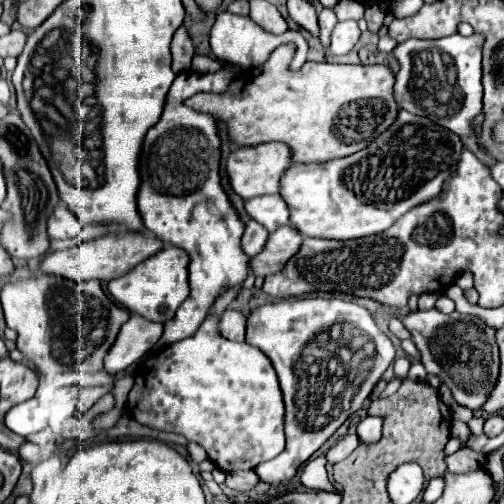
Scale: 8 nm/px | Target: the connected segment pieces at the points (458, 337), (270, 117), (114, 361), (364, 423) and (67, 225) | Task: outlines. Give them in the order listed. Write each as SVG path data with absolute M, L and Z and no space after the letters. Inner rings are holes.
M438 309L414 311L400 317L400 321L412 333L412 339L422 353L422 363L426 371L440 377L452 389L452 395L460 405L466 405L474 411L480 409L488 401L488 395L492 393L492 387L496 385L500 373L500 351L496 347L494 333L496 329L488 327L476 315L464 315L462 321L462 313L452 311L450 315L444 315Z
M276 53L258 71L252 69L238 77L238 81L234 79L226 93L196 93L186 99L184 105L202 113L214 113L220 121L228 125L232 141L242 147L268 141L286 143L292 149L292 159L298 163L320 163L336 157L348 157L368 147L396 121L400 107L394 99L394 71L388 65L338 65L306 61L302 69L292 71L290 61L290 57L278 57Z
M132 315L122 327L116 343L104 355L104 371L114 375L138 361L162 335L162 323L152 323L140 315Z
M366 417L358 423L358 439L360 443L378 443L380 441L380 435L382 435L382 419L380 417Z
M56 207L52 217L48 219L48 235L50 239L70 239L70 237L78 237L82 225L76 219L76 215L72 215L72 211L68 211L68 207Z

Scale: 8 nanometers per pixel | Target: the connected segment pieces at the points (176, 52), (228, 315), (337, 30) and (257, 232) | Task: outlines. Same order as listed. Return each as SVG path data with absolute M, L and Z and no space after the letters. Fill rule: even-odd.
M186 27L176 29L174 39L172 39L172 69L174 69L174 73L188 71L192 55L194 55L194 45L192 45L192 39L190 39Z
M226 309L220 319L220 333L232 341L246 339L246 315L236 309Z
M342 21L334 27L332 31L332 43L330 43L330 51L334 55L346 55L354 49L354 45L360 39L360 29L358 29L358 21Z
M250 219L246 223L246 231L242 237L242 249L248 257L258 255L264 249L264 243L268 241L268 231L264 231L264 227L260 227L260 223L254 223L254 219Z

